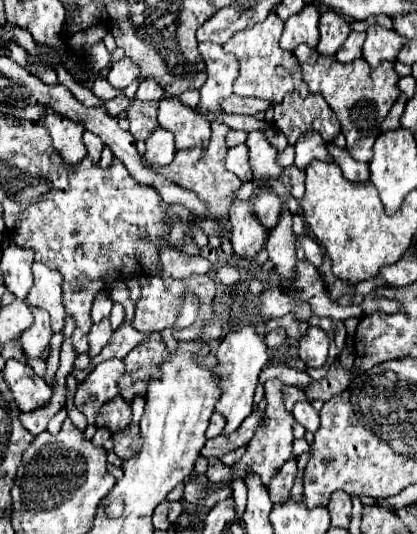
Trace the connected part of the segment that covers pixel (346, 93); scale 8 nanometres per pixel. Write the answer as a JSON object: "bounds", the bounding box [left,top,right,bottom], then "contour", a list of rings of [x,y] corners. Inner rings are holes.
{"bounds":[293,45,401,163],"contour":[[[299,45],[293,53],[301,63],[301,75],[303,81],[309,85],[309,91],[321,93],[327,105],[337,115],[341,133],[347,139],[347,151],[353,155],[353,159],[369,163],[373,155],[373,143],[379,135],[379,125],[401,95],[397,87],[399,75],[393,71],[393,61],[385,61],[377,69],[371,69],[363,57],[355,59],[353,63],[341,63],[333,55],[321,55],[317,49],[305,45]]]}

